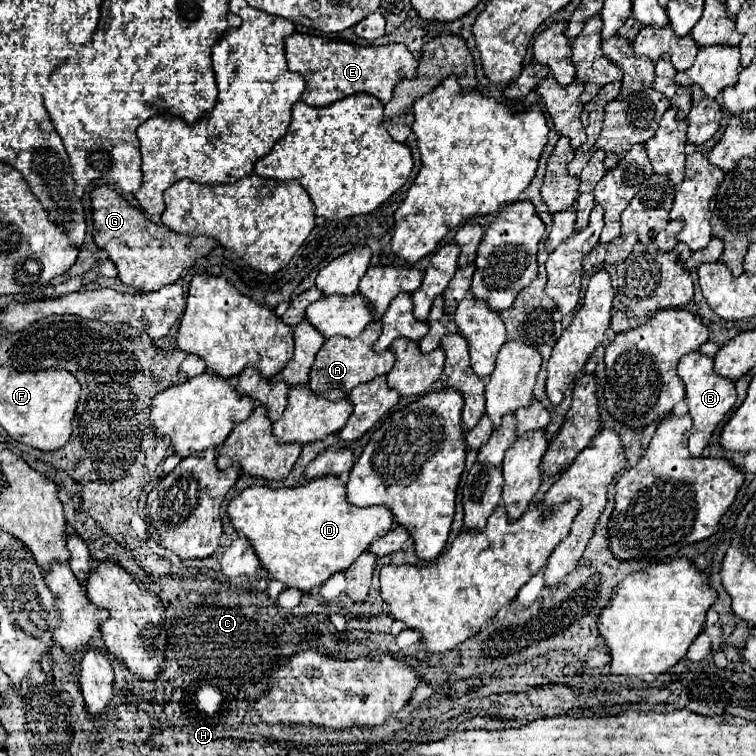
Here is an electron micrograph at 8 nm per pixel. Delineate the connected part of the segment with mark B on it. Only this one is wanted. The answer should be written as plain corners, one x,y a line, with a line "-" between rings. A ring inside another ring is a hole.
690,351
688,355
684,355
678,363
678,375
686,385
686,401
690,407
690,415
692,415
692,429
690,429
690,455
692,457
700,457
704,453
704,449
710,443
710,437
716,429
716,425
726,417
726,413
734,407
736,403
736,387
732,381
720,377
714,373
714,357
704,355
700,351

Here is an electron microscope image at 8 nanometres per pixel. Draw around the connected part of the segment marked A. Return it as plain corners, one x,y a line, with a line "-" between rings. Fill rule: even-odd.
372,321
364,329
364,333
360,333
354,339
348,339
348,337
326,339
326,343
320,347
320,351
316,355
316,361
312,363
312,371
310,371
312,391
316,391
318,395
322,395
330,401
338,401
338,399
344,399
356,385
368,383
374,377
386,375
392,369
396,355
392,349
386,349
382,353
376,353
372,349
374,341
380,337
380,331
382,331
382,321

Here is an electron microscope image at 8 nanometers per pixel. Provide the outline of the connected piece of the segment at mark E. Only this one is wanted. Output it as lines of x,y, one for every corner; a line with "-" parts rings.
292,33
284,39
284,51
290,71
300,73
308,81
308,87
302,93
302,101
310,107
326,107
354,93
368,93
382,103
388,103
394,85
402,79
412,79
418,67
418,61
402,43
382,47
358,47
346,41

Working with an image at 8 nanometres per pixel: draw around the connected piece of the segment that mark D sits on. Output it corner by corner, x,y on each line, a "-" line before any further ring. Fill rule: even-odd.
334,475
318,477
308,483
298,483
294,487
266,487
266,485
252,485
240,491
228,505
228,515
232,525
238,533
250,539
262,567
286,587
296,587
300,591
316,591
330,579
334,573
348,569
354,559
368,549
374,539
384,537
392,525
394,517
384,507
354,507
346,499
346,481

